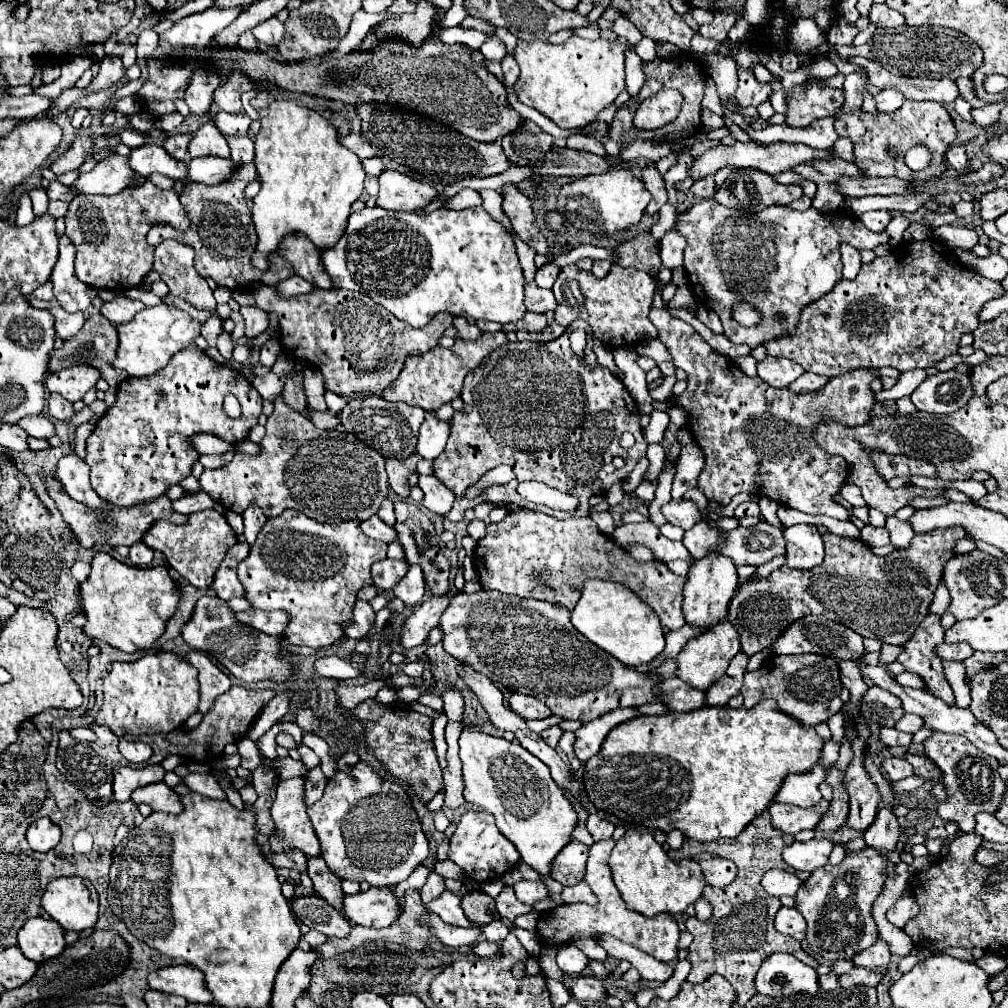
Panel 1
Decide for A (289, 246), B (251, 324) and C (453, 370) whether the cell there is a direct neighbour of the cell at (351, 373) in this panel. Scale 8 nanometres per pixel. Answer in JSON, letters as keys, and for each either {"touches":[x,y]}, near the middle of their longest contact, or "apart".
{"A":{"touches":[323,288]},"B":{"touches":[262,308]},"C":{"touches":[404,363]}}

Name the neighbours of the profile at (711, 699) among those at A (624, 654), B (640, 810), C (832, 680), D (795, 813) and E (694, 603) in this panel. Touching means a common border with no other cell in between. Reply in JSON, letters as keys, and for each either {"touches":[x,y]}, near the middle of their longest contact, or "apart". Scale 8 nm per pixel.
{"A":"apart","B":{"touches":[716,705]},"C":{"touches":[741,682]},"D":"apart","E":"apart"}

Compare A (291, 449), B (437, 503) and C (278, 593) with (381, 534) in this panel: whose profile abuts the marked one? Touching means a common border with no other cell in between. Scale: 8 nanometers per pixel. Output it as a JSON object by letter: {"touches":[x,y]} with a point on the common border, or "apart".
{"A":{"touches":[368,518]},"B":"apart","C":{"touches":[369,536]}}

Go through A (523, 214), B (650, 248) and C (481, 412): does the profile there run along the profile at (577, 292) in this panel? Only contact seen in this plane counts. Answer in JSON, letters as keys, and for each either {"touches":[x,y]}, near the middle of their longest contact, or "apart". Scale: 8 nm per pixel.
{"A":"apart","B":{"touches":[634,268]},"C":{"touches":[584,322]}}

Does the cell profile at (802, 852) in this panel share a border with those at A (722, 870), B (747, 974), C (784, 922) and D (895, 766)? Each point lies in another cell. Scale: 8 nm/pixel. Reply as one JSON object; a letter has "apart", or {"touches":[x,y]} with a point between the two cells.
{"A":"apart","B":{"touches":[783,849]},"C":"apart","D":"apart"}

